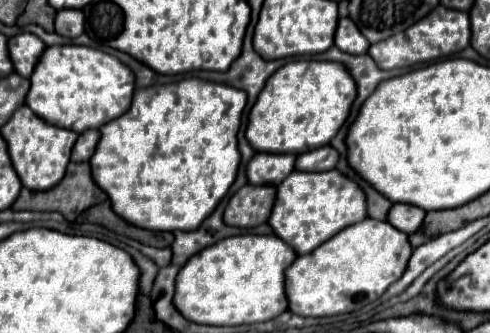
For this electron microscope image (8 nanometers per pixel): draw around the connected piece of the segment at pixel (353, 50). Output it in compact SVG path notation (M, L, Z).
M345 17L345 19L339 19L337 31L335 31L335 47L351 55L361 55L361 53L367 53L369 41L361 35L355 23L349 17Z

